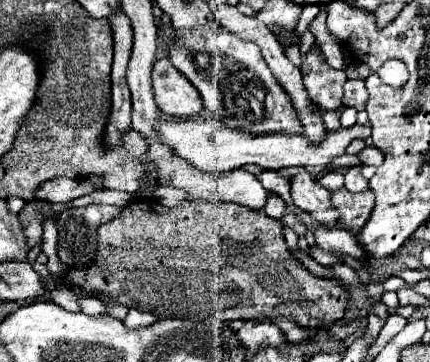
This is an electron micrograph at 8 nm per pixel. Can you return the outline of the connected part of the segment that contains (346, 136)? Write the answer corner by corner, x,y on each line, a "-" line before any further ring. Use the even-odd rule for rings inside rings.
159,120
157,130
161,140
169,144
181,158
189,160
193,166
205,172
227,172
247,164
257,164
265,170
279,170
285,166
327,166
333,158
345,152
353,138
365,138
371,134
369,128
361,128
355,124
353,128
339,128
337,132
327,132
327,138
321,144
311,144
303,134
249,136
227,128
221,120

